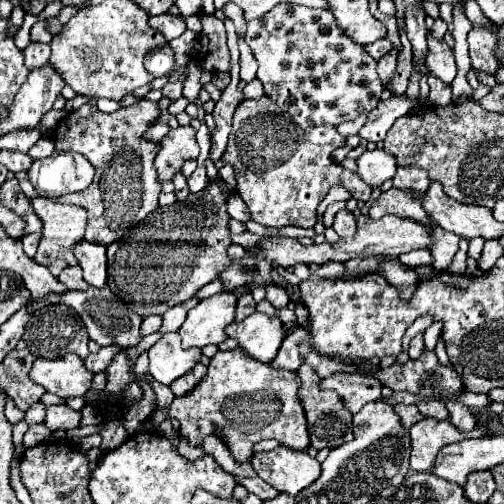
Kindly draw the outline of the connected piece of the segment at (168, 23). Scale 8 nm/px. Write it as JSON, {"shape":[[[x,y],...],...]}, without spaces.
{"shape":[[[171,14],[153,16],[153,18],[149,20],[149,24],[151,24],[155,30],[159,30],[159,32],[167,38],[167,42],[171,42],[171,40],[177,38],[177,36],[181,36],[181,34],[187,30],[183,16],[171,16]]]}

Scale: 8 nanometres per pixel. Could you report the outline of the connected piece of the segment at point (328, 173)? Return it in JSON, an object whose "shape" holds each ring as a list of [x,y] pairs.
{"shape":[[[263,96],[259,100],[243,100],[237,106],[223,162],[235,166],[237,192],[255,222],[273,228],[313,228],[317,206],[333,184],[345,184],[359,202],[367,202],[371,196],[369,184],[361,182],[359,176],[347,174],[341,164],[331,160],[331,152],[343,144],[345,136],[335,126],[323,124],[303,130],[271,98]]]}

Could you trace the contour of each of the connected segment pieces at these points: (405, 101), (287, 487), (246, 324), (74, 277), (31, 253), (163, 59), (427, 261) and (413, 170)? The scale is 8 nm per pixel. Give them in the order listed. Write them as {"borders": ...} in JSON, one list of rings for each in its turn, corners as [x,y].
{"borders":[[[[407,94],[403,96],[391,96],[387,100],[381,100],[379,106],[369,114],[367,124],[359,130],[359,136],[369,140],[369,142],[381,142],[387,134],[387,130],[391,128],[391,124],[399,118],[405,116],[411,108],[419,106],[421,100],[419,98],[407,98]]],[[[287,446],[253,454],[249,464],[253,464],[259,478],[279,492],[291,496],[297,496],[301,490],[311,486],[321,474],[321,464],[315,458],[311,458],[307,452],[297,452]]],[[[253,312],[243,322],[233,322],[227,326],[227,334],[239,342],[243,350],[247,350],[253,358],[261,362],[271,362],[287,336],[287,330],[279,322],[279,318],[265,316],[261,312]]],[[[69,266],[67,270],[63,270],[59,276],[57,276],[59,282],[63,282],[67,288],[71,290],[87,290],[89,284],[83,280],[81,276],[81,268],[79,266]]],[[[37,232],[37,234],[27,234],[25,238],[21,239],[23,250],[30,258],[33,258],[36,254],[39,238],[41,238],[41,232]]],[[[169,44],[147,52],[147,58],[145,58],[145,70],[151,72],[155,78],[169,76],[171,70],[173,70],[173,64],[175,64],[175,60],[173,60],[173,50],[171,50]]],[[[427,248],[423,250],[415,250],[415,252],[407,252],[407,254],[401,254],[399,260],[411,268],[417,268],[417,266],[431,266],[433,264],[433,258],[431,258],[431,252]]],[[[399,166],[397,174],[393,176],[395,188],[413,188],[419,194],[423,194],[429,184],[431,184],[429,174],[423,168],[417,168],[417,166]]]]}

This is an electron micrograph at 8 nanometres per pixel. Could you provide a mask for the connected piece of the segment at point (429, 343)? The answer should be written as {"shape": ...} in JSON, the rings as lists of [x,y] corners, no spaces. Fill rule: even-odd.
{"shape":[[[433,322],[433,324],[423,332],[423,336],[425,336],[425,346],[427,346],[429,350],[435,348],[435,344],[437,344],[437,340],[439,340],[439,334],[441,334],[441,322]]]}

